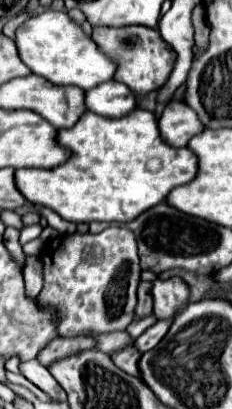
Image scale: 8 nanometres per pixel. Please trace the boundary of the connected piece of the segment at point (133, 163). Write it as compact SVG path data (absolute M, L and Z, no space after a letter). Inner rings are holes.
M136 109L122 119L108 119L88 111L88 115L84 115L76 127L58 131L58 141L74 155L64 165L58 165L54 169L18 169L16 187L20 187L28 201L50 207L62 219L72 223L130 223L144 211L162 203L174 187L190 183L198 173L198 157L188 147L168 145L160 135L158 117L152 111L144 109Z

